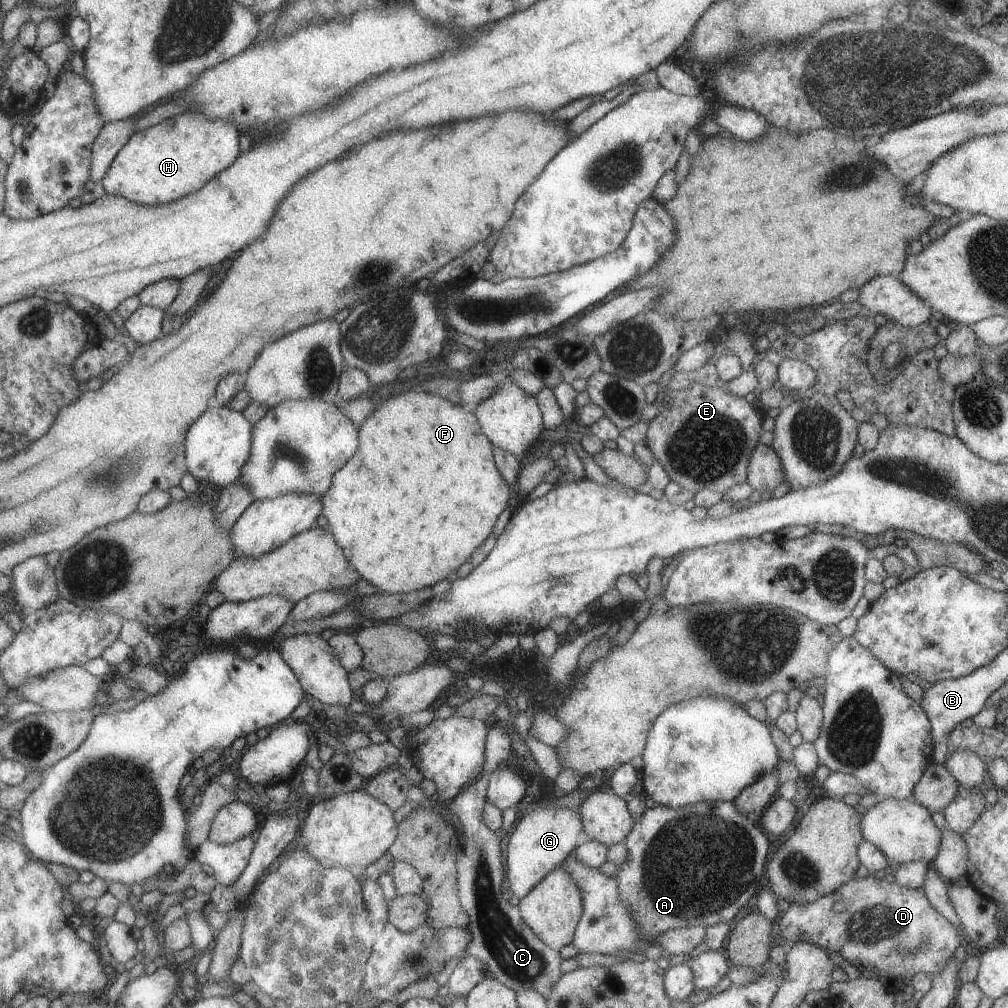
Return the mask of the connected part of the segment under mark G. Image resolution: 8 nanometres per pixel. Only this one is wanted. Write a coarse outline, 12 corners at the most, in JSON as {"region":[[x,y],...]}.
{"region":[[537,806],[507,837],[505,880],[523,898],[576,848],[577,809]]}

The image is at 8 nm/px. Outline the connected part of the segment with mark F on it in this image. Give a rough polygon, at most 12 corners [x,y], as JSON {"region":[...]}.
{"region":[[471,408],[360,424],[322,515],[386,594],[452,577],[514,489]]}

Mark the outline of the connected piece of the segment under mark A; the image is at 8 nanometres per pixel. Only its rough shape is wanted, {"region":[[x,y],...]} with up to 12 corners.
{"region":[[732,801],[646,809],[617,898],[641,940],[732,924],[770,837]]}

